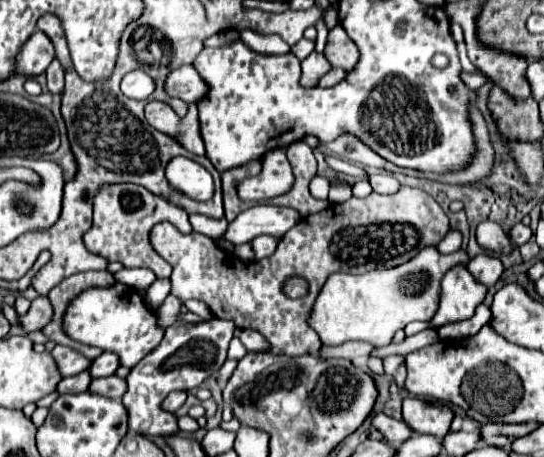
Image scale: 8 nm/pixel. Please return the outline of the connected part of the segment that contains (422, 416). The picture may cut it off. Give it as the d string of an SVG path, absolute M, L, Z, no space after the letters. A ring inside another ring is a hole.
M403 398L403 420L419 434L443 438L449 432L453 416L455 414L447 404L421 398Z

